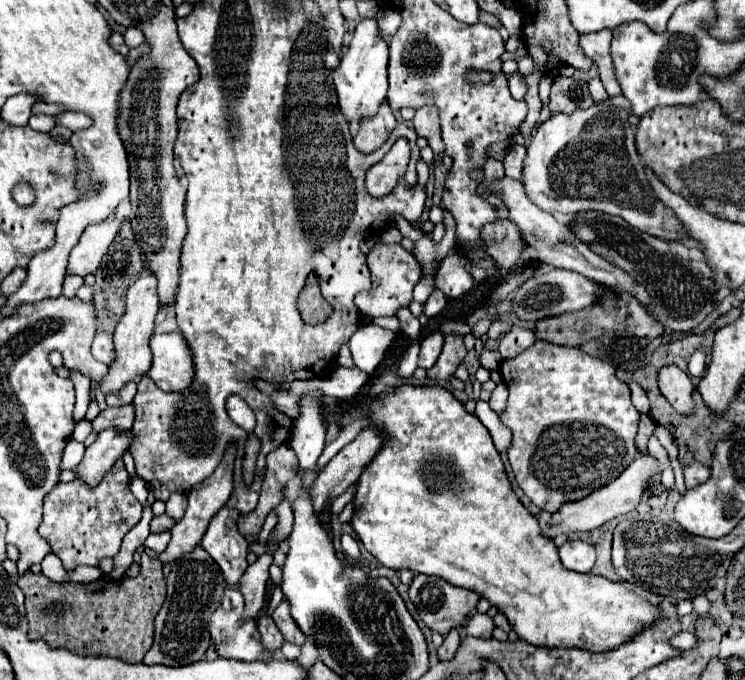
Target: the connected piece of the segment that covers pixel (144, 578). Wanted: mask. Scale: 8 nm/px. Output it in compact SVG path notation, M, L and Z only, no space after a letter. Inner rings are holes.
M141 553L139 559L139 575L137 577L121 577L121 579L97 579L93 583L55 583L47 579L43 573L27 571L17 579L25 595L25 611L29 621L27 637L31 641L45 641L51 649L63 647L83 657L115 657L125 663L141 663L143 655L149 651L153 643L153 621L161 603L165 601L165 575L161 571L161 561L151 559L147 553ZM59 601L65 605L65 613L61 617L43 617L41 611L45 605Z

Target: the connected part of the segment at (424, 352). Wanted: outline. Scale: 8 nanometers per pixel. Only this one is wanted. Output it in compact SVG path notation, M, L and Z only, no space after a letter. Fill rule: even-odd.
M431 333L431 335L427 335L427 337L421 341L419 367L429 369L429 367L437 361L441 349L443 349L443 335L441 335L441 333Z

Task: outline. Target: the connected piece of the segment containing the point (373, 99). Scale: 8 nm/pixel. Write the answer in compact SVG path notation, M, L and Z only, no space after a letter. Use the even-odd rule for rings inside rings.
M363 19L353 35L353 41L343 55L339 67L333 73L339 105L347 121L357 121L377 113L387 95L387 61L389 61L389 37L381 35L377 19Z

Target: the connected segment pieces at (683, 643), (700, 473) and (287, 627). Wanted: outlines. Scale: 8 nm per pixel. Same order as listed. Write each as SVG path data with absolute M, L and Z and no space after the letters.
M681 631L679 635L675 635L671 639L671 645L675 649L693 649L693 645L697 645L697 635L695 633L689 633L689 631Z
M691 463L687 467L683 467L683 473L685 473L685 485L687 489L695 489L697 485L705 483L709 477L711 477L711 469L701 465L701 463Z
M281 601L279 607L273 611L273 621L279 627L279 631L283 633L285 641L295 643L295 645L303 645L305 635L301 633L301 629L297 629L297 623L293 621L293 617L289 615L289 601Z

